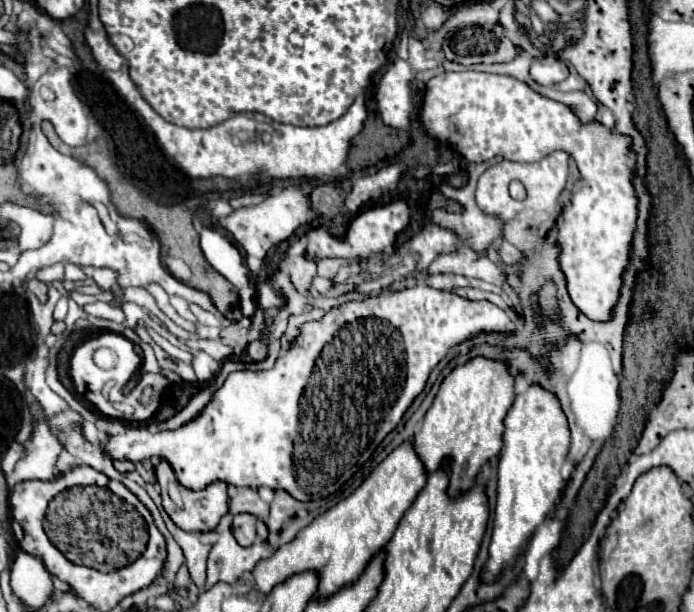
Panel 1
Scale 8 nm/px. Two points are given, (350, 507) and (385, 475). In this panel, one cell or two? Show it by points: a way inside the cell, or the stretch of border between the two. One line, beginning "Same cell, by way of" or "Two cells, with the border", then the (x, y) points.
Same cell, by way of (367, 487)

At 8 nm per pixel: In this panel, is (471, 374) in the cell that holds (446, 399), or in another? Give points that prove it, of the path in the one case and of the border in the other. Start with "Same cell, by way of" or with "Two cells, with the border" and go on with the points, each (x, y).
Same cell, by way of (448, 391)

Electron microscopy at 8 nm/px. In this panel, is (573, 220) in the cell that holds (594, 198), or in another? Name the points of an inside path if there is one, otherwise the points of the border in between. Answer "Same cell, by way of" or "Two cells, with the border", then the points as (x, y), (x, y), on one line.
Same cell, by way of (580, 217)

